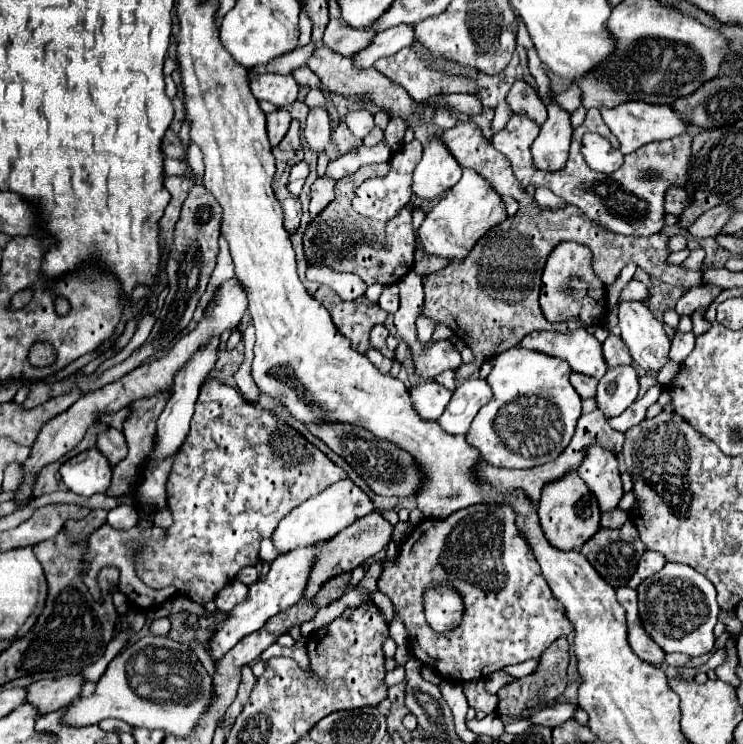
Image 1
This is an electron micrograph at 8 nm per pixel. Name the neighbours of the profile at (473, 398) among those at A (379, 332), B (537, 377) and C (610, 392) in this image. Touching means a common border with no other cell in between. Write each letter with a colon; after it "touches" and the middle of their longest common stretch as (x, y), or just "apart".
A: apart
B: touches (482, 406)
C: apart

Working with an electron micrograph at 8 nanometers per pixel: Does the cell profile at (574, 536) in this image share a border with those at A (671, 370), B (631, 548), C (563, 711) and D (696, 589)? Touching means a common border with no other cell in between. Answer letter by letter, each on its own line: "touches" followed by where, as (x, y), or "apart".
A: apart
B: touches (588, 538)
C: apart
D: apart

